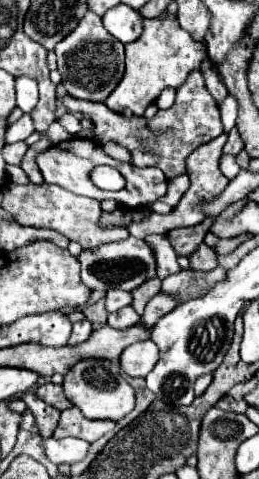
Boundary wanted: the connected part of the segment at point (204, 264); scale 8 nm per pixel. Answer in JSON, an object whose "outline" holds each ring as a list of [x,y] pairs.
{"outline":[[[202,243],[202,245],[190,255],[190,267],[196,269],[196,271],[210,271],[210,269],[214,269],[214,267],[218,265],[216,257],[218,257],[216,251]]]}

